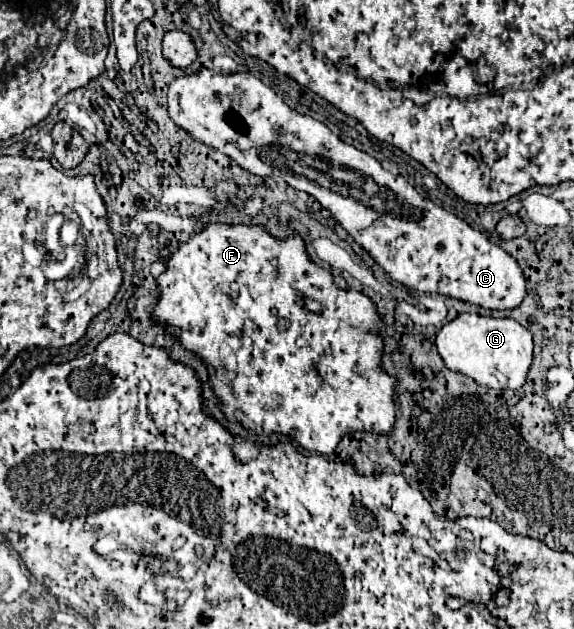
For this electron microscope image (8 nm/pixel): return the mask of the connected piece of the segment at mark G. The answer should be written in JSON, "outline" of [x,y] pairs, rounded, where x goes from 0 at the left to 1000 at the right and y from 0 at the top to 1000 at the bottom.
{"outline":[[[798,499],[760,531],[760,556],[780,588],[808,595],[861,620],[902,620],[916,607],[927,579],[927,531],[895,506],[861,506],[836,499]]]}

